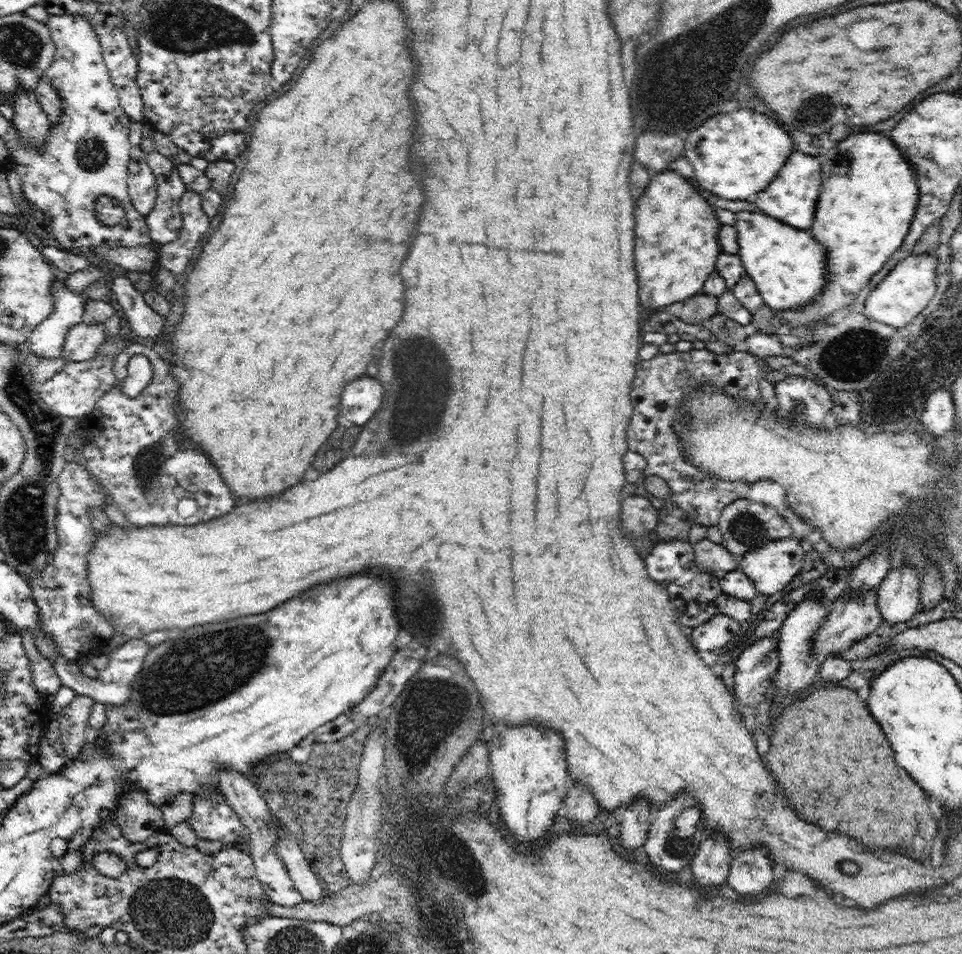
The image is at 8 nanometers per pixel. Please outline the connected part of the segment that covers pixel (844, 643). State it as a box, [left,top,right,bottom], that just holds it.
[812,590,883,660]

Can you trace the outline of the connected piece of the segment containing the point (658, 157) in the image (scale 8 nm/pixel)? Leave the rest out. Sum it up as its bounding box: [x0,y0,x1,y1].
[633,132,685,173]

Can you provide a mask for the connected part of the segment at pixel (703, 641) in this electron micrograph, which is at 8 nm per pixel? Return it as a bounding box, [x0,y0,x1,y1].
[690,613,740,651]

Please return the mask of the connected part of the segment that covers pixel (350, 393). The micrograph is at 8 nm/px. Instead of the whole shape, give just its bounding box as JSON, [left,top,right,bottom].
[340,376,382,426]

